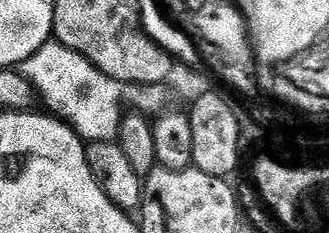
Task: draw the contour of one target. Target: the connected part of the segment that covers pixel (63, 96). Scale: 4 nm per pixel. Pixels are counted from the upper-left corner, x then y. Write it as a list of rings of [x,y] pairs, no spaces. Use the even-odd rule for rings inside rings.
[[[57,40],[45,42],[31,58],[21,63],[20,73],[31,82],[36,80],[40,84],[39,93],[50,98],[54,106],[59,106],[61,117],[69,122],[83,139],[90,144],[102,144],[102,136],[119,137],[123,129],[124,112],[122,112],[123,87],[114,78],[108,77],[103,70],[99,70],[85,53],[76,56],[76,48],[68,52],[68,44],[58,43]]]

